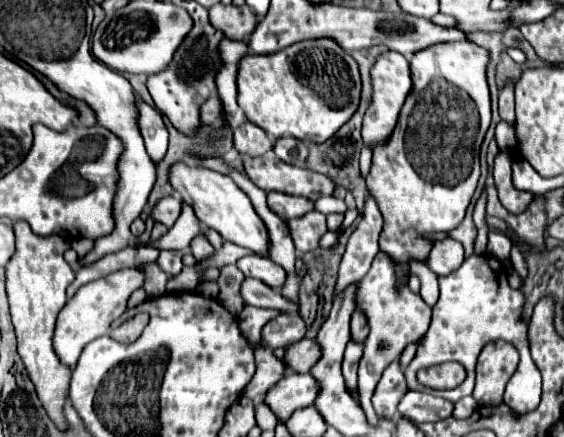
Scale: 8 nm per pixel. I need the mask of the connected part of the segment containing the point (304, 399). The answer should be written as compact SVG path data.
M289 371L285 379L281 379L281 383L277 383L277 387L269 391L265 403L279 419L287 421L289 415L293 415L293 411L311 407L319 395L319 389L321 387L311 373L299 375Z

